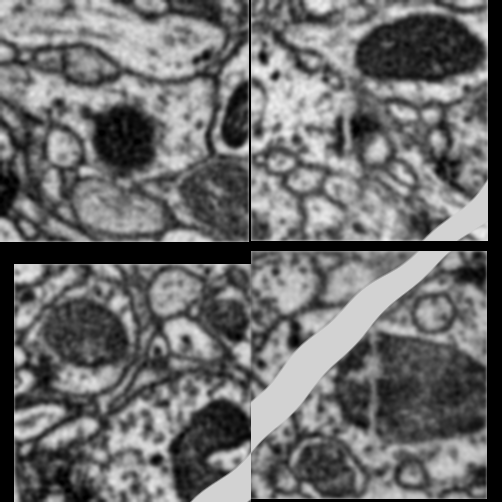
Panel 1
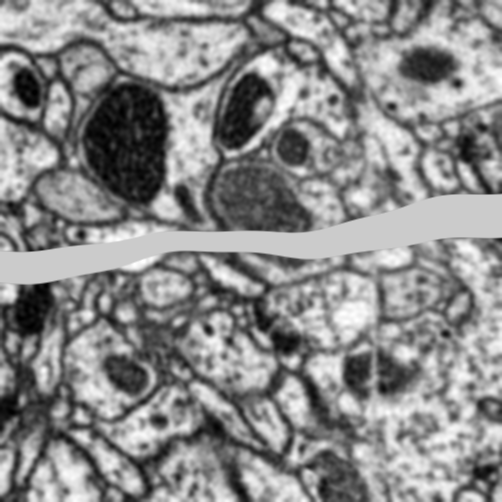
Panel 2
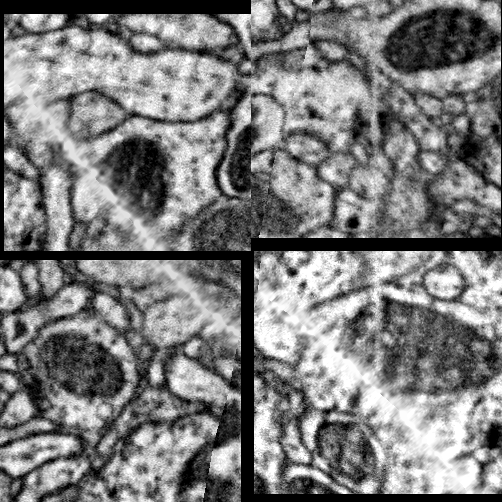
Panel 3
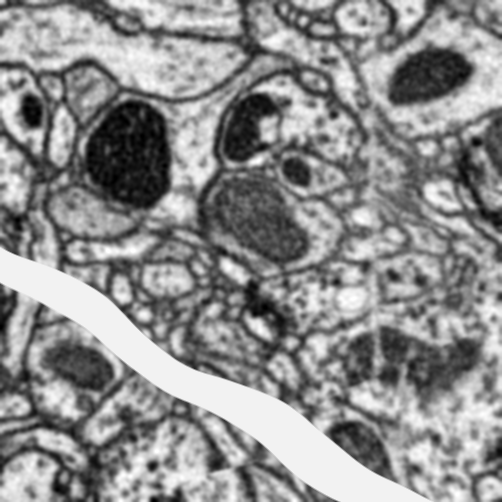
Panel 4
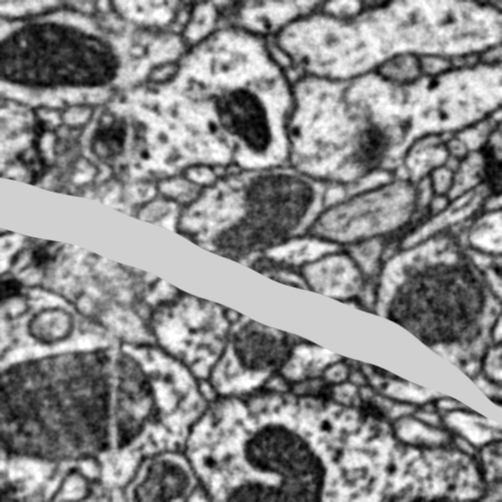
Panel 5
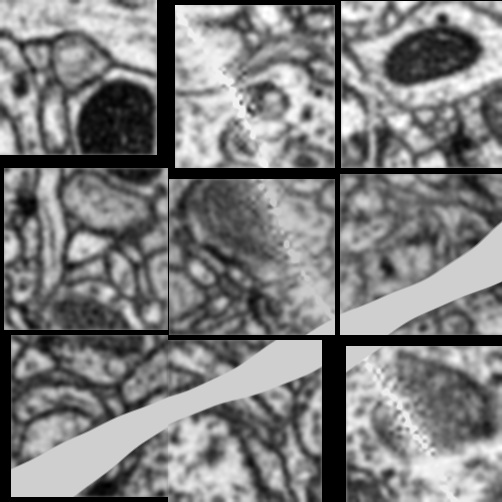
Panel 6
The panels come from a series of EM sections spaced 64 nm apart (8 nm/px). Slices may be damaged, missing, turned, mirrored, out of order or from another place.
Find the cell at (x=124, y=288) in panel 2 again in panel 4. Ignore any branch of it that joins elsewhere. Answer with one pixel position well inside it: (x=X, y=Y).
(x=98, y=274)

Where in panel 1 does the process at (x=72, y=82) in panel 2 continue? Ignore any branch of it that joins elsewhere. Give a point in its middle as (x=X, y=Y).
(x=82, y=64)

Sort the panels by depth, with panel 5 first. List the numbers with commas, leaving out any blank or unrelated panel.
5, 1, 3, 6, 4, 2

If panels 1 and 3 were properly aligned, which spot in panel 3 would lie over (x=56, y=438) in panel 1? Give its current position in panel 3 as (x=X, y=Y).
(x=51, y=472)

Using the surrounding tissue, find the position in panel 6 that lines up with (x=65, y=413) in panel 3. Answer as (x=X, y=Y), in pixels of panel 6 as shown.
(x=75, y=365)

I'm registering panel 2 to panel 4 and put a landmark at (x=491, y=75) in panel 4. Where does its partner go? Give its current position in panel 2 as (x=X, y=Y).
(x=489, y=69)

